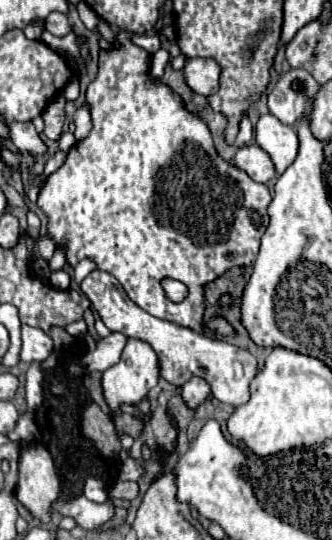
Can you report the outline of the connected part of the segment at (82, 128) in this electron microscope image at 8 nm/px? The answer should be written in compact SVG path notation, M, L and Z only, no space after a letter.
M83 106L83 108L79 108L77 112L75 112L75 116L73 116L73 120L75 120L75 138L77 140L83 140L87 134L89 134L89 130L91 130L91 116L89 116L89 106Z

